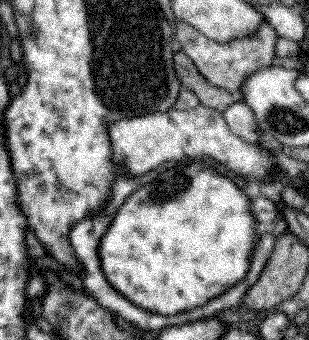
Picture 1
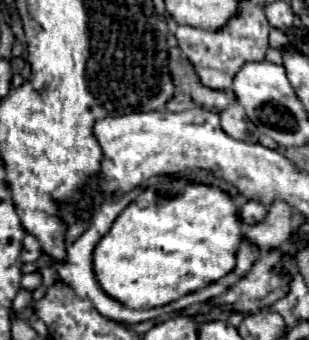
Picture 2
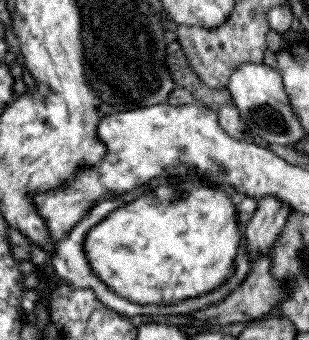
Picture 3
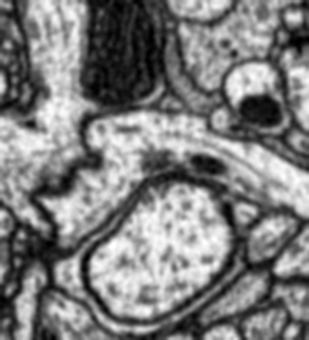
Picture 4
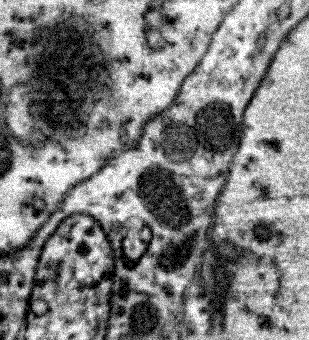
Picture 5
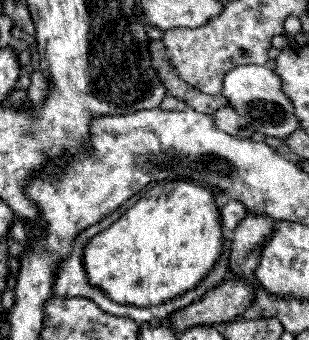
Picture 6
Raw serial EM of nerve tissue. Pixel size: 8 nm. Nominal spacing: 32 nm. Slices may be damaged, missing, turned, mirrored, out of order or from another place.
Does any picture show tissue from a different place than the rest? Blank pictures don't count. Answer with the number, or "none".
5

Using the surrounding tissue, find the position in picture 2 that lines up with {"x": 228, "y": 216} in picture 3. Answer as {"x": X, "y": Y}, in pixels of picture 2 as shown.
{"x": 223, "y": 215}

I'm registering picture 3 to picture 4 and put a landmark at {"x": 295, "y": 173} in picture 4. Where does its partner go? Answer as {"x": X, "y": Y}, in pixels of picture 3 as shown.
{"x": 286, "y": 170}

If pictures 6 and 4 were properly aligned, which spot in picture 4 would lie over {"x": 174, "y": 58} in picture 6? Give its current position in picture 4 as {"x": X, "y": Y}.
{"x": 181, "y": 52}

